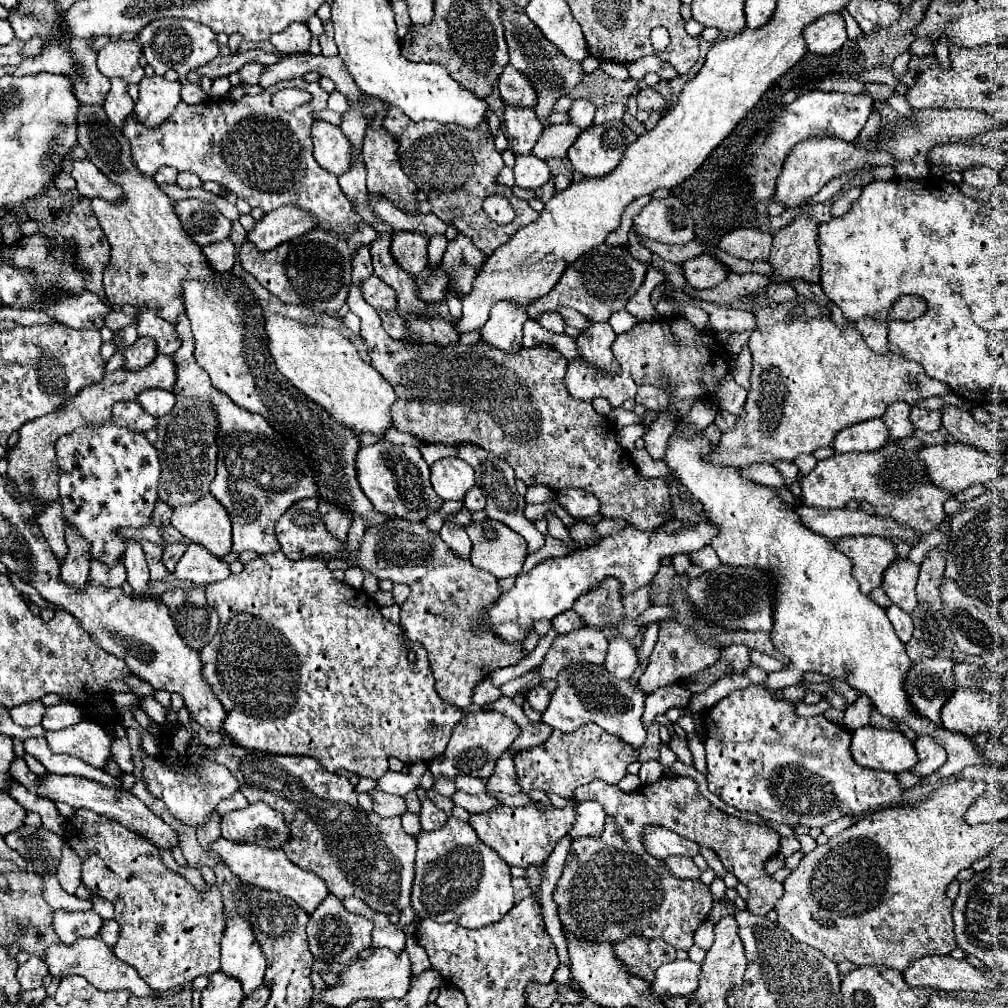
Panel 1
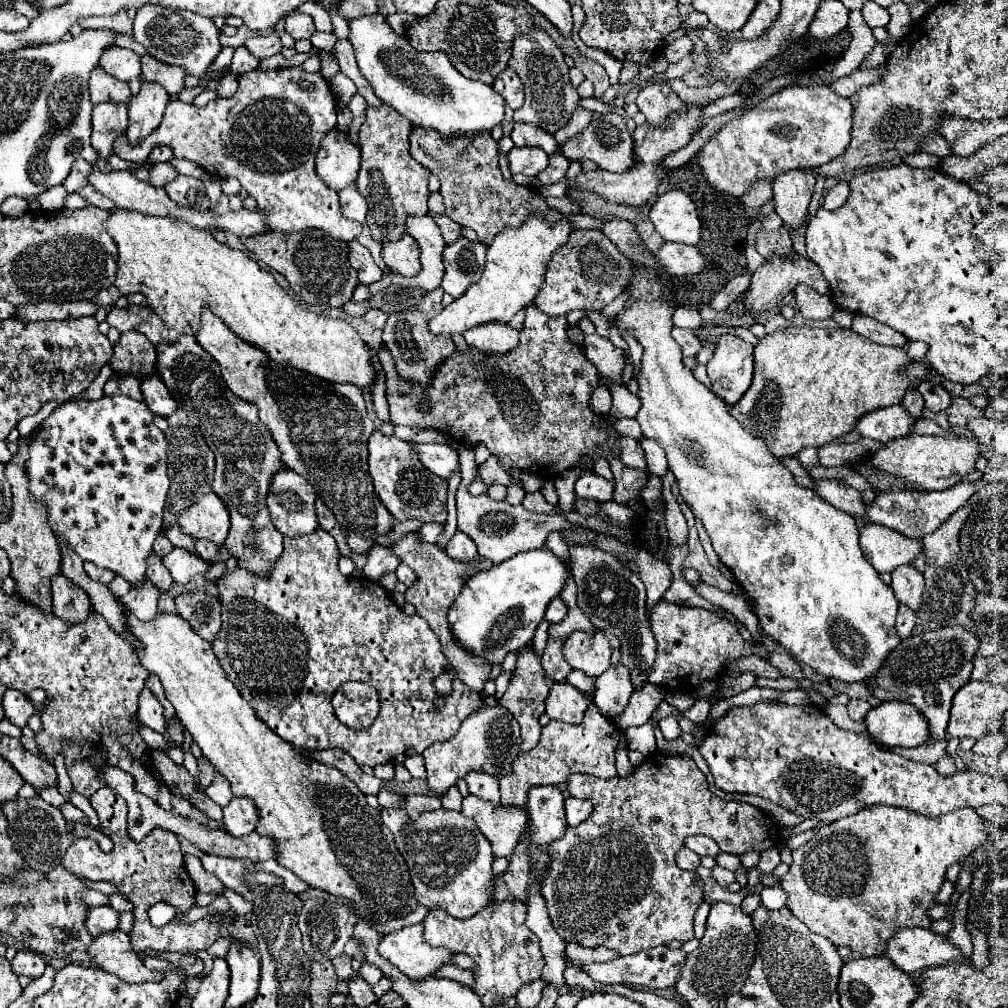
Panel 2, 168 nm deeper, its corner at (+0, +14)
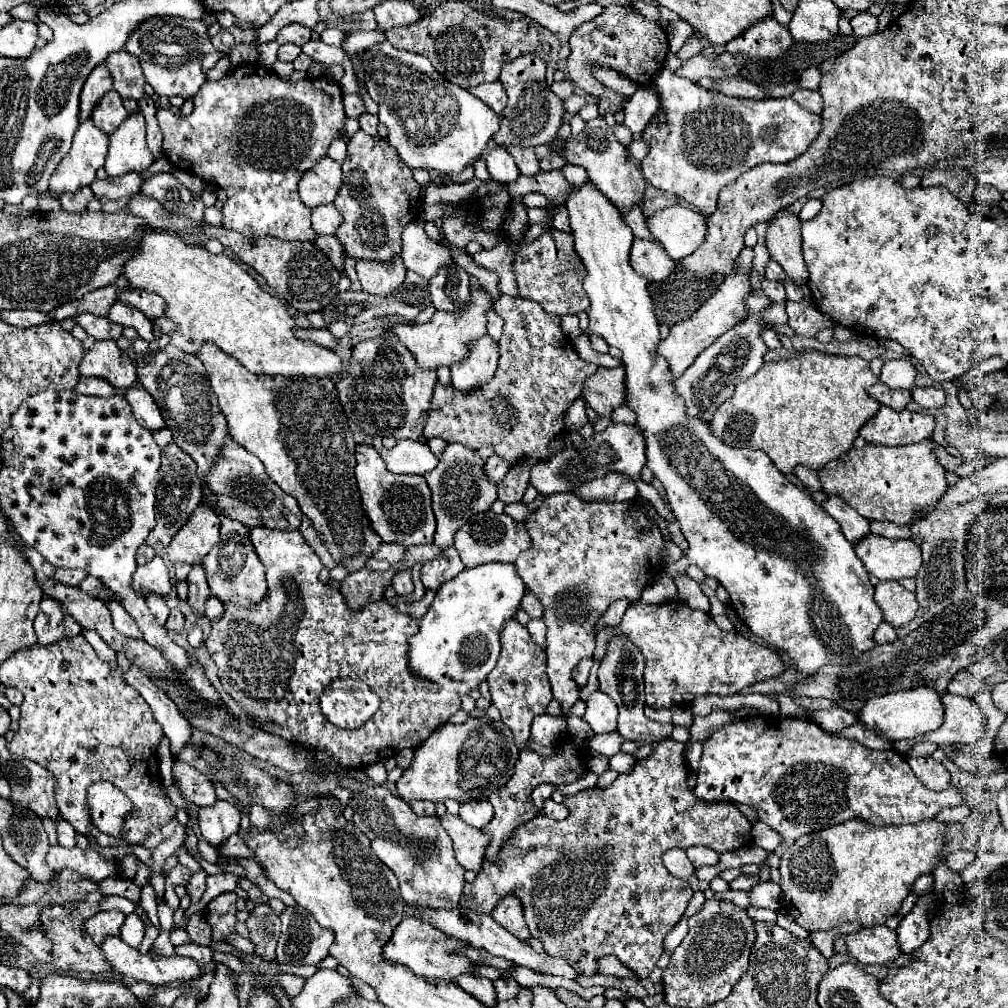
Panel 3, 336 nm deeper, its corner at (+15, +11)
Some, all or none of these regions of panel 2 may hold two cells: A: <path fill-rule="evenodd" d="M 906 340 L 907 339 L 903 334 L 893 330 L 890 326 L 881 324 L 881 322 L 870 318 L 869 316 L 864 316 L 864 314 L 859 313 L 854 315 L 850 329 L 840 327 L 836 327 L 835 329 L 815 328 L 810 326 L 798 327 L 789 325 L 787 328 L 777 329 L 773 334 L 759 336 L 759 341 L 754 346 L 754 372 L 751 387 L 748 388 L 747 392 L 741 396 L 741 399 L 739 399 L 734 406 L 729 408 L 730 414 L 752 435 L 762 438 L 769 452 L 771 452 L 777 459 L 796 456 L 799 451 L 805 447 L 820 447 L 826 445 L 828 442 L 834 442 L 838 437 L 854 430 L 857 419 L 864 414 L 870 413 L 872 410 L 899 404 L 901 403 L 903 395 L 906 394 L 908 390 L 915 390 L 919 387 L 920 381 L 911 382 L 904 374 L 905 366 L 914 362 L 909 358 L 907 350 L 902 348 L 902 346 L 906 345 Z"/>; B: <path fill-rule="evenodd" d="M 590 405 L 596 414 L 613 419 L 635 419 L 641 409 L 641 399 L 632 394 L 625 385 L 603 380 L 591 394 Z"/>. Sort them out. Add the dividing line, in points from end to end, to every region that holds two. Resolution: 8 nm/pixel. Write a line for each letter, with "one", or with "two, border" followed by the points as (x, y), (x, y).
A: two, border (850, 329), (877, 343), (901, 347)
B: two, border (602, 382), (611, 397), (609, 415)

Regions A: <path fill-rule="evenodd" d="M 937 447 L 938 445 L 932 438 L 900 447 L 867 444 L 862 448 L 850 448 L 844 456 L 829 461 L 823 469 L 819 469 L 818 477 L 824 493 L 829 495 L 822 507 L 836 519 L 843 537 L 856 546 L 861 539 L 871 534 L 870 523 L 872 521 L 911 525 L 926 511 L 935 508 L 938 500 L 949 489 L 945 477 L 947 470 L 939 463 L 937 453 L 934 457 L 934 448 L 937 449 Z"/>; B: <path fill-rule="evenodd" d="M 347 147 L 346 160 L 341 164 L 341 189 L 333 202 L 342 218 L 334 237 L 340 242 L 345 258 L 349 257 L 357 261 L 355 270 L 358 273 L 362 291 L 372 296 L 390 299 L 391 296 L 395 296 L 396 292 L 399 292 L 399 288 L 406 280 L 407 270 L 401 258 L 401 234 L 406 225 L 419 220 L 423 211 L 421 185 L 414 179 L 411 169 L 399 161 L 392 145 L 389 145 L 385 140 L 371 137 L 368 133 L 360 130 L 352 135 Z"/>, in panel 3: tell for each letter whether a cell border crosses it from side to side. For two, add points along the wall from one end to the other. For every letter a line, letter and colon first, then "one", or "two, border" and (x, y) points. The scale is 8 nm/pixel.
A: two, border (829, 496), (836, 495), (870, 522)
B: two, border (400, 256), (398, 255), (390, 263), (377, 263), (362, 259), (357, 261)

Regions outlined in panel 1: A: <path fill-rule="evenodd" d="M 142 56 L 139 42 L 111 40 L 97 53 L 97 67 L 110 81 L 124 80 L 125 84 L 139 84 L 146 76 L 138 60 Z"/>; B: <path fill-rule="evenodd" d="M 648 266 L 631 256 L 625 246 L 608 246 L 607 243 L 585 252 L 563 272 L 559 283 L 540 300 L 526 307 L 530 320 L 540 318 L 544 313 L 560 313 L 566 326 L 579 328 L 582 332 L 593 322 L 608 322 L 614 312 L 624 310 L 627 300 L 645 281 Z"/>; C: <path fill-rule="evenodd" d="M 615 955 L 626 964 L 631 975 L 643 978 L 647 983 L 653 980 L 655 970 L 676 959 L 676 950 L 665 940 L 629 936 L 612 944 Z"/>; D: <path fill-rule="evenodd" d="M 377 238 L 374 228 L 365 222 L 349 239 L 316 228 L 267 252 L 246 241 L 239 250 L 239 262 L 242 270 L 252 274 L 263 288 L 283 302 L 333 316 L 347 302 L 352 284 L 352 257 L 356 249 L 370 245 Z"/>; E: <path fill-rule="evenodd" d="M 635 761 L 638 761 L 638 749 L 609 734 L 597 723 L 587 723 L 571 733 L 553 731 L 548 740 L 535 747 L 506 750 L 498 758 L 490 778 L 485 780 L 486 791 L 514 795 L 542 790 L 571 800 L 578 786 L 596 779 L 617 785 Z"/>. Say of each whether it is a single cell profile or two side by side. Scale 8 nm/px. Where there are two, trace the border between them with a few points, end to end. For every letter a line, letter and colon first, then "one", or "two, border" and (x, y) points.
A: one
B: two, border (560, 312), (565, 306), (573, 307), (589, 321)
C: one
D: one
E: two, border (516, 751), (513, 756), (513, 767), (515, 780), (521, 791)

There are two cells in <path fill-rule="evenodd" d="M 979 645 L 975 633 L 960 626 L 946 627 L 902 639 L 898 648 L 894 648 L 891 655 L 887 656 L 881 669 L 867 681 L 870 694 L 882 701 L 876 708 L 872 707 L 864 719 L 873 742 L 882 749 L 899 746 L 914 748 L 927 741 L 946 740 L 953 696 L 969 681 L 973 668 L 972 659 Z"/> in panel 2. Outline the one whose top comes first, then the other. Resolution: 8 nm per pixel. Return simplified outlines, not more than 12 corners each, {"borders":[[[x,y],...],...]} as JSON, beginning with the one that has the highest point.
{"borders":[[[951,626],[902,639],[867,681],[946,740],[980,642]],[[882,701],[865,716],[882,748],[928,741],[928,722],[914,706]]]}

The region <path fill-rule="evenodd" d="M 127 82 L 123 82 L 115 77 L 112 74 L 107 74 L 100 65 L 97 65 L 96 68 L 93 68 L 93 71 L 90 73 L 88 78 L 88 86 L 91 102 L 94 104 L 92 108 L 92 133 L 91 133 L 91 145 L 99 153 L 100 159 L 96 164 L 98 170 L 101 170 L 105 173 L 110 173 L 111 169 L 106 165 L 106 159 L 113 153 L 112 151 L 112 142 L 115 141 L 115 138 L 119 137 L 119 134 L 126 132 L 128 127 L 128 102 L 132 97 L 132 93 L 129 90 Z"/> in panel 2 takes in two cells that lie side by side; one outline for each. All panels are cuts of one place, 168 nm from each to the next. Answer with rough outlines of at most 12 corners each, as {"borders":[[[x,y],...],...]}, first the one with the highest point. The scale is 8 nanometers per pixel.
{"borders":[[[100,65],[88,78],[91,102],[129,102],[127,82]],[[128,103],[93,105],[91,145],[110,173],[112,142],[128,127]]]}

